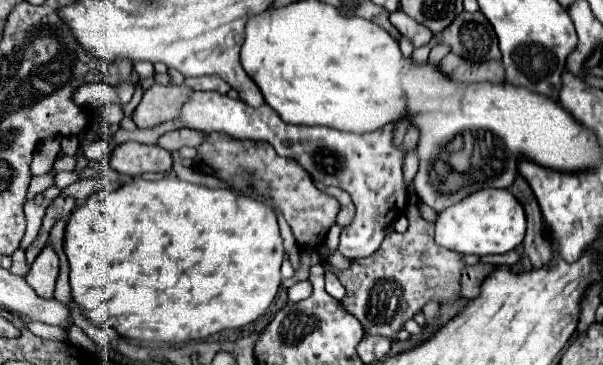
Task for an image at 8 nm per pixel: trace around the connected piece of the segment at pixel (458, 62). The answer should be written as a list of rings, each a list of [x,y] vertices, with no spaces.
[[[448,54],[440,62],[440,72],[460,84],[474,84],[474,82],[504,82],[504,68],[502,62],[488,62],[488,64],[470,64],[456,54]]]

